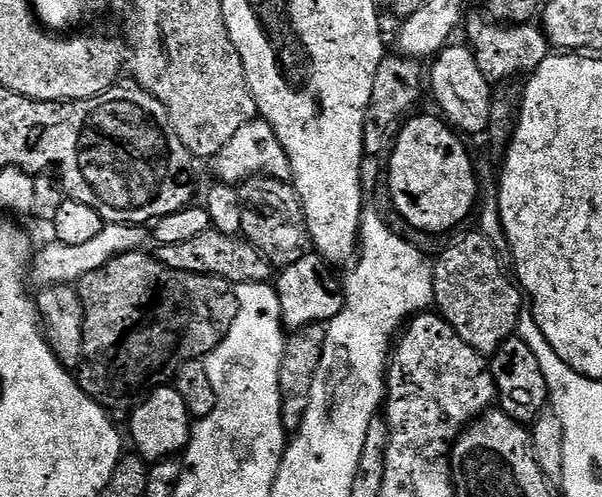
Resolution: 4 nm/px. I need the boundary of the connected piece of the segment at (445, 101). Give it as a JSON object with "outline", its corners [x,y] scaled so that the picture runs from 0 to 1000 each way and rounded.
{"outline":[[[748,91],[726,109],[718,129],[721,129],[721,137],[716,133],[711,143],[713,173],[718,177],[718,187],[721,179],[721,191],[728,197],[729,211],[734,213],[733,229],[762,266],[772,268],[776,274],[779,274],[777,270],[794,272],[799,264],[811,262],[812,256],[816,262],[817,233],[824,223],[824,191],[817,181],[814,161],[797,139],[787,105],[781,101],[779,93]]]}

